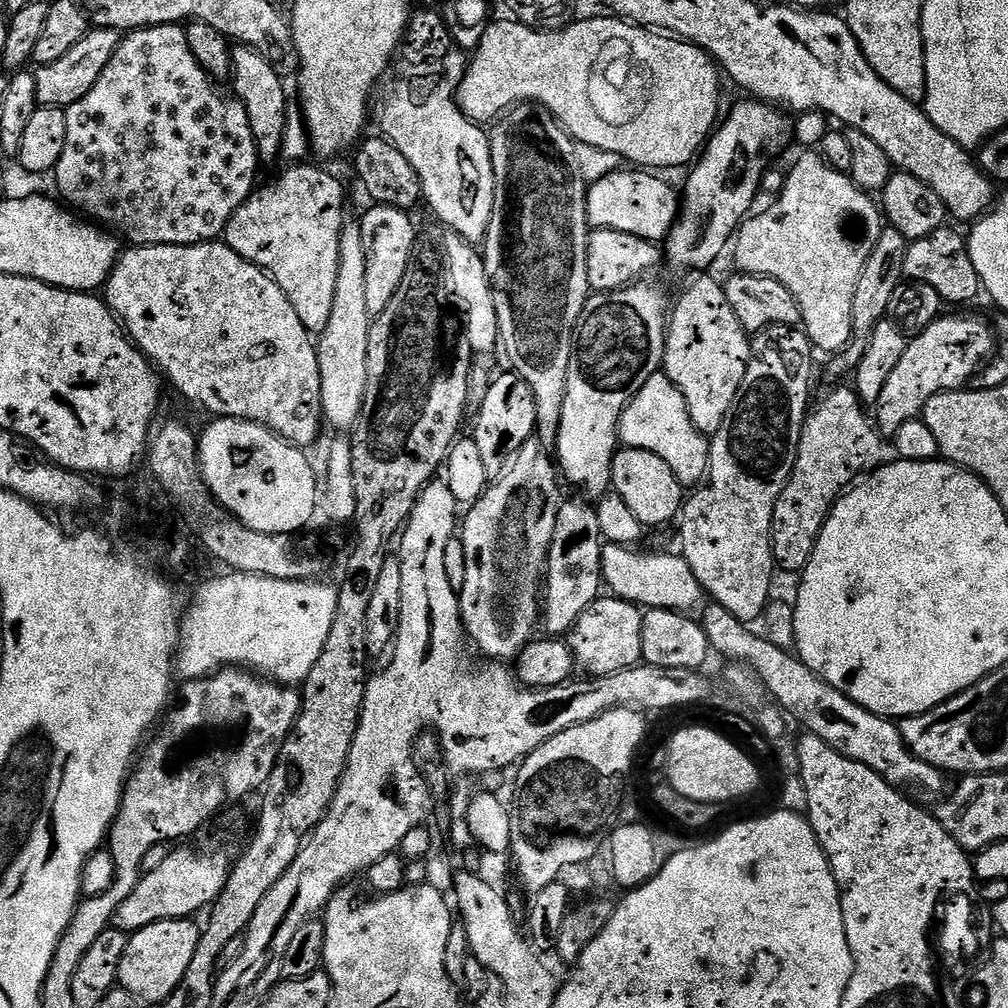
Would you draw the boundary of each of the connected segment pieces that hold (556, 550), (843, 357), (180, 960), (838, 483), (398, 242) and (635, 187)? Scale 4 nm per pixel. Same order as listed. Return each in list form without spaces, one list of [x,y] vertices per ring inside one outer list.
[[[587,499],[568,500],[556,510],[554,534],[548,551],[546,579],[542,584],[542,628],[552,638],[564,638],[574,622],[602,595],[600,562],[605,545],[602,543],[598,514]]]
[[[891,226],[885,227],[878,238],[878,246],[870,250],[870,258],[866,258],[866,266],[862,270],[862,278],[858,278],[858,290],[854,290],[854,306],[850,310],[852,319],[852,340],[843,352],[835,357],[832,368],[836,372],[851,373],[858,366],[862,354],[866,354],[866,346],[870,342],[870,334],[874,334],[874,326],[882,322],[888,315],[890,298],[894,290],[905,279],[904,259],[908,253],[910,241]]]
[[[163,920],[154,922],[128,937],[126,954],[122,954],[122,966],[118,966],[119,987],[127,990],[135,1000],[145,1005],[159,1006],[182,982],[182,974],[190,967],[190,958],[198,950],[198,938],[202,931],[199,923],[187,920]]]
[[[851,387],[836,388],[828,392],[820,401],[811,405],[810,411],[804,417],[804,429],[798,442],[798,458],[794,462],[794,470],[774,506],[772,519],[772,558],[777,569],[784,572],[803,573],[804,567],[810,562],[810,554],[814,554],[814,546],[822,534],[822,526],[828,517],[828,511],[833,508],[848,491],[865,474],[876,471],[885,463],[885,437],[880,435],[873,417],[864,412],[860,397]]]
[[[385,204],[369,207],[369,212],[365,214],[364,220],[359,223],[360,233],[362,234],[363,249],[366,251],[366,310],[369,317],[375,318],[384,311],[384,307],[390,302],[390,298],[394,298],[394,294],[398,290],[398,286],[402,282],[402,274],[406,274],[406,266],[410,262],[410,254],[414,245],[417,243],[416,228],[412,224],[396,224],[392,228],[392,237],[389,240],[383,240],[383,236],[387,234],[388,228],[384,223],[387,220],[396,220],[402,216],[401,209],[391,208]]]
[[[621,170],[603,176],[588,189],[587,218],[591,229],[606,228],[653,242],[663,242],[680,214],[678,192],[648,170]]]

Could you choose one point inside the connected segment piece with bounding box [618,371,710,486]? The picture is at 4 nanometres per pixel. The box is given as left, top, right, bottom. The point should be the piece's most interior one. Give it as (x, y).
(657, 419)

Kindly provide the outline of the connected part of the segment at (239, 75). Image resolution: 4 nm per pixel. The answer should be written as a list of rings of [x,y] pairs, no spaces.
[[[236,44],[232,51],[232,75],[230,77],[230,85],[234,91],[235,99],[246,110],[246,118],[250,120],[250,130],[254,136],[256,143],[256,151],[259,159],[272,160],[277,159],[281,155],[280,147],[282,146],[284,131],[287,126],[287,112],[290,107],[288,96],[284,93],[285,77],[280,76],[274,70],[274,66],[270,66],[270,62],[266,62],[266,58],[262,58],[262,54],[258,54],[258,50],[248,48],[244,44]]]

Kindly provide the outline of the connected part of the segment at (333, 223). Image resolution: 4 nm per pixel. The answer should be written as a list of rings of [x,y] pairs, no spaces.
[[[292,166],[289,172],[284,172],[277,178],[273,184],[257,187],[252,195],[248,197],[248,201],[242,206],[238,206],[238,210],[230,218],[230,222],[224,227],[223,243],[230,246],[230,250],[234,250],[234,254],[238,254],[242,258],[246,258],[252,264],[257,264],[262,271],[267,272],[271,276],[278,287],[282,290],[282,294],[286,294],[286,298],[290,298],[290,306],[294,306],[294,314],[298,314],[298,318],[302,318],[302,326],[306,326],[306,330],[310,334],[319,334],[326,330],[326,326],[330,322],[330,310],[334,307],[334,286],[338,282],[338,266],[340,265],[340,235],[346,223],[344,217],[344,188],[340,185],[340,180],[336,176],[331,176],[328,172],[323,172],[320,168],[298,168],[302,166]]]

